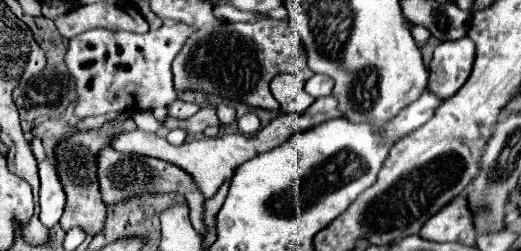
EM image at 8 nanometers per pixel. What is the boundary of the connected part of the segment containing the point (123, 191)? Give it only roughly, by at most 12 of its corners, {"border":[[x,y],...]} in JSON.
{"border":[[138,153],[98,155],[106,205],[178,193],[204,233],[202,193],[180,167]]}

